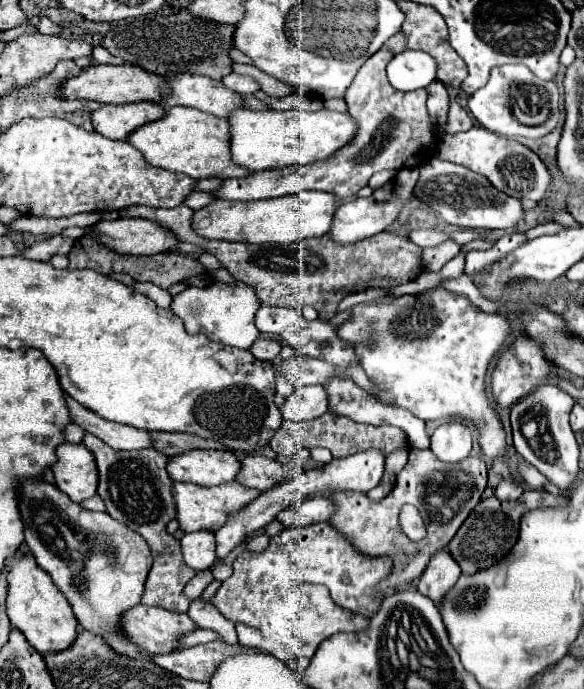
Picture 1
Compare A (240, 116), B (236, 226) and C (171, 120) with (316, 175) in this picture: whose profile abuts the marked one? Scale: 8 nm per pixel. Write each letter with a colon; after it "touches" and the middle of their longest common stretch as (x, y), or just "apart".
A: touches (319, 161)
B: touches (280, 196)
C: touches (238, 177)

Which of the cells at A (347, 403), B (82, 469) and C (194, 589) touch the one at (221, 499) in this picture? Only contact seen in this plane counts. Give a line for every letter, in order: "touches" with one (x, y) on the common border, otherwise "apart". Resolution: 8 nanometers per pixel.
A: apart
B: apart
C: apart

